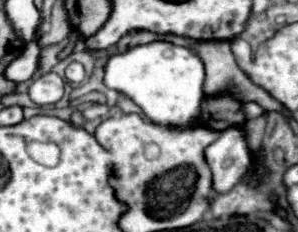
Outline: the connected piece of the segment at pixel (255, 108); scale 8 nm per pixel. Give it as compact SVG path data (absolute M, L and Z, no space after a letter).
M245 101L242 103L242 110L245 113L245 119L251 121L259 115L263 115L263 107L259 103L253 103L253 101Z

